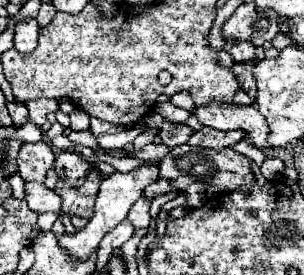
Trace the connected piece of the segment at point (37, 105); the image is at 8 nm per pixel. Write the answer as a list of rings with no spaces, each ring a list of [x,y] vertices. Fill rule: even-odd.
[[[35,100],[35,102],[27,102],[25,106],[29,110],[29,120],[39,128],[47,122],[47,114],[59,110],[57,100]]]

